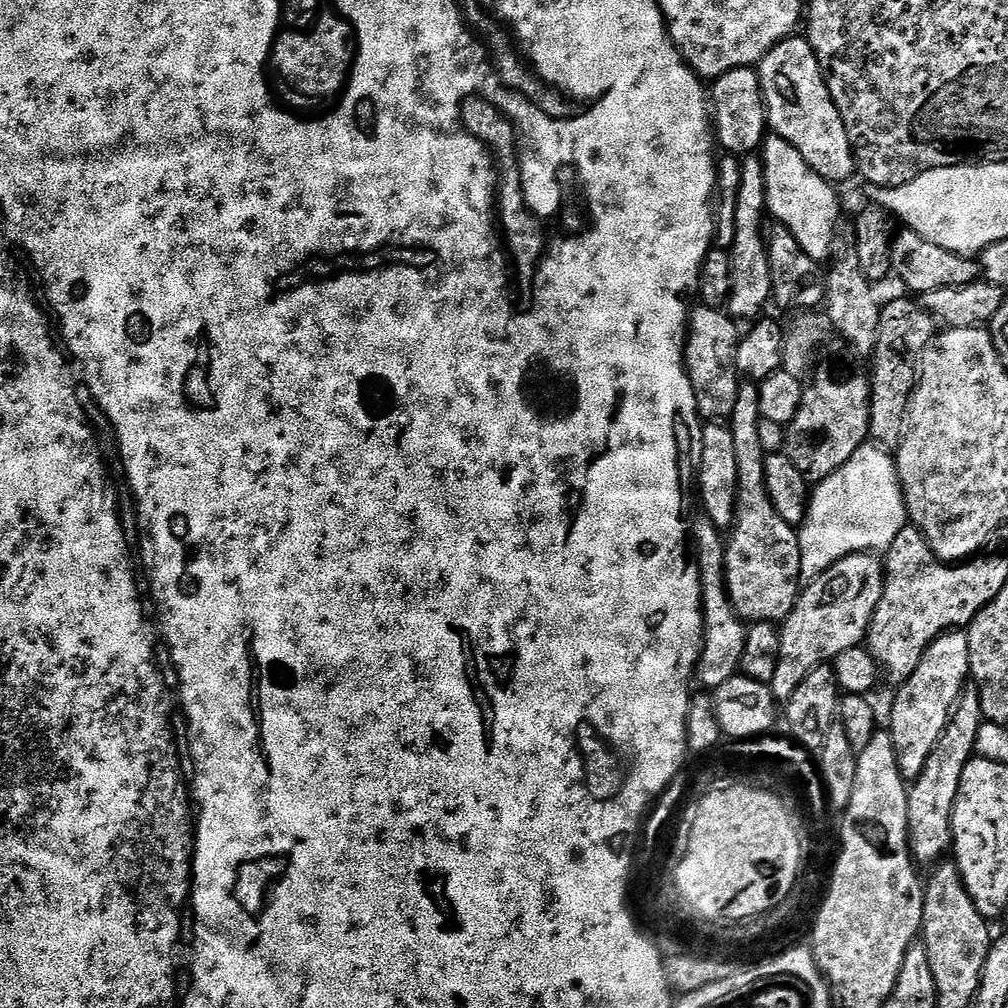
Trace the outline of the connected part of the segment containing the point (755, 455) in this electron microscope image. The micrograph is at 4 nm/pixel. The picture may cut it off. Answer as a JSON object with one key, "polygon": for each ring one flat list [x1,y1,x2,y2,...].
{"polygon":[[741,383,738,402,730,417,734,446,738,450,736,523,730,529,725,550,725,574,732,607,743,621,782,622,794,610,802,591,802,554,797,529,778,514,766,488,764,443,760,433,760,390,755,383]]}

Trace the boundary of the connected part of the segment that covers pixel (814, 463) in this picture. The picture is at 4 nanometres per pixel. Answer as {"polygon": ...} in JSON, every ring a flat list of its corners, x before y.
{"polygon":[[852,346,843,347,834,349,832,356,819,361,810,376,812,385,803,389,800,409,786,426,783,453,802,470,809,482,830,478,834,470,846,466,870,436,870,372,860,365,862,357]]}

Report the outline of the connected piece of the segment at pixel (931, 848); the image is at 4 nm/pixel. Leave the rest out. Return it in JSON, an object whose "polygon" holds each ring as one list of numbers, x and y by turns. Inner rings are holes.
{"polygon":[[965,687,964,691,960,693,960,699,956,701,956,707,952,710,952,717,948,719,948,725,942,738,938,738,938,746,934,746,934,754,930,754,930,758,926,758,926,766,922,770,922,774,918,774,918,778,911,781,908,790,908,838,917,865,932,866,943,861,947,857,944,855,949,855,952,847,952,811,954,802,958,798,958,786,962,782,962,770,974,758,978,730,985,722,979,687]]}

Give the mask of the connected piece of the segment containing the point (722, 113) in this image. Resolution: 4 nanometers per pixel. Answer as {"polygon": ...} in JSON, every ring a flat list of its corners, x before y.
{"polygon":[[755,67,735,68,719,76,710,84,710,104,714,109,714,136,719,147,728,154,752,154,763,145,768,127,768,108,764,104,764,91,760,85,760,73]]}

